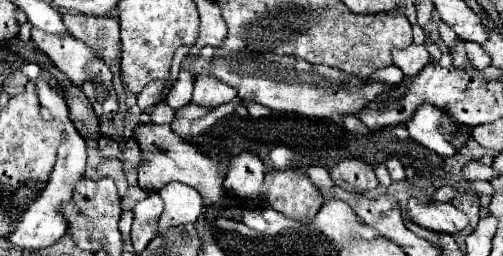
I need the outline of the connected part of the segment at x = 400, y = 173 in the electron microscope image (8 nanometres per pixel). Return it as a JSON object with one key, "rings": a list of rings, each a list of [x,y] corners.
{"rings":[[[392,156],[390,159],[387,159],[384,165],[388,167],[392,181],[402,181],[406,177],[404,175],[404,165],[402,165],[402,161],[397,156]]]}

